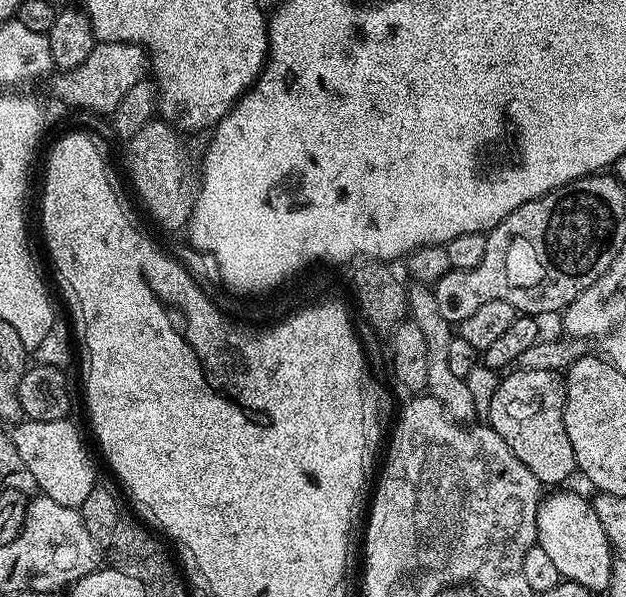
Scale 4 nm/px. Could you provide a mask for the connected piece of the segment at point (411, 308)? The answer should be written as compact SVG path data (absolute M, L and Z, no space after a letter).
M426 284L411 285L406 291L406 304L409 317L424 332L424 344L428 344L428 380L426 381L426 390L429 397L440 400L444 408L451 414L457 422L470 424L475 421L474 413L478 410L478 402L474 399L474 394L470 391L470 382L465 378L454 375L452 367L448 365L448 344L456 336L452 329L452 323L444 320L440 313L440 307L436 304L436 296L433 289Z

